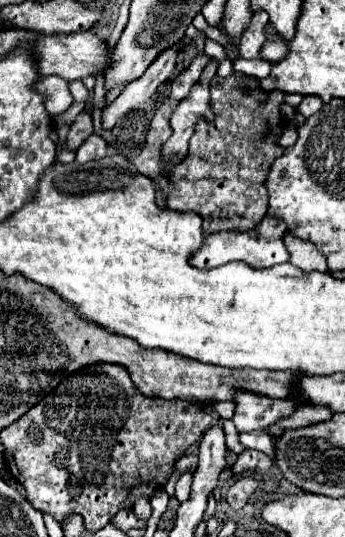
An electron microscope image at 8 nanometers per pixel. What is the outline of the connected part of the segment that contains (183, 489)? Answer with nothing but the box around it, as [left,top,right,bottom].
[176,473,192,501]

